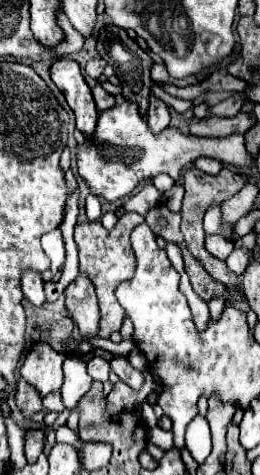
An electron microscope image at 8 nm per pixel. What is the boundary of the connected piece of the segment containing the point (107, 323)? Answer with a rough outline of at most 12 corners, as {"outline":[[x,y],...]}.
{"outline":[[125,212],[111,230],[77,224],[81,270],[101,310],[99,338],[121,328],[115,288],[133,276],[129,234],[143,216]]}

